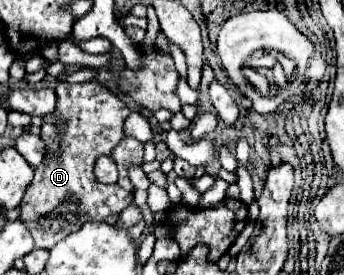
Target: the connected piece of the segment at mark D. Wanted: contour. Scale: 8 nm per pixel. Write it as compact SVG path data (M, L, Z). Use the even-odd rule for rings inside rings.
M93 81L59 83L55 87L55 93L57 93L55 111L51 115L45 115L43 125L41 125L41 137L45 141L45 157L43 157L41 165L35 169L35 177L29 183L29 187L23 195L23 201L19 205L19 209L21 209L19 221L27 223L27 229L31 231L31 235L35 239L35 247L39 247L39 249L51 249L55 243L59 243L67 235L79 231L87 221L105 221L105 223L115 225L119 211L129 207L134 199L133 192L126 191L118 184L103 185L93 175L97 157L111 155L111 151L123 139L123 123L129 117L129 109L125 107L125 103L117 95L109 93L105 87L101 87L99 83L93 83Z

